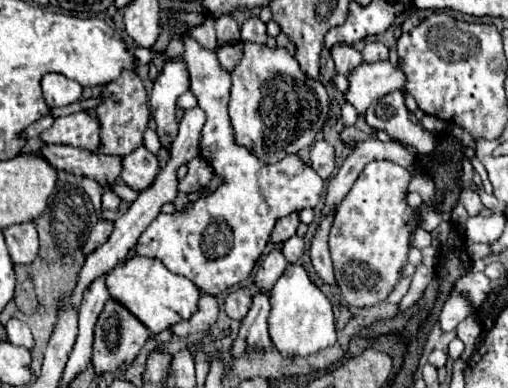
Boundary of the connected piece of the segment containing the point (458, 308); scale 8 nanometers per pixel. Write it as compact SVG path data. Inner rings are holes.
M449 296L449 300L445 302L441 316L439 316L439 326L443 332L455 330L455 326L465 320L471 312L471 304L467 304L467 300L463 300L463 296Z

